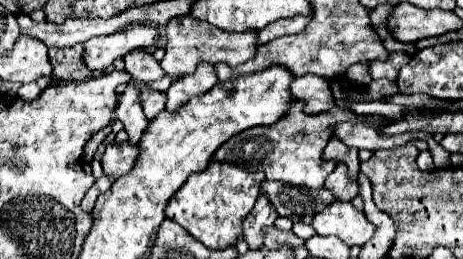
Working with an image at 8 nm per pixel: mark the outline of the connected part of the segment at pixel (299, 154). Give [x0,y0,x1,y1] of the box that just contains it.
[212,101,344,189]

